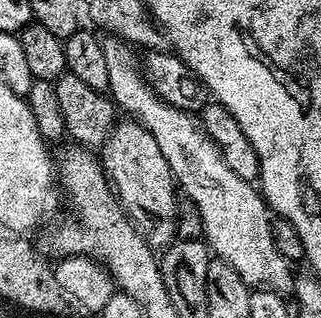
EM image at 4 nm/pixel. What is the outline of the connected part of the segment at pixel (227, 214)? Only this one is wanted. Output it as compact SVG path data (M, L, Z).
M106 34L101 44L103 57L107 57L108 94L120 110L121 107L125 110L126 116L136 119L155 137L159 153L167 157L178 188L184 198L195 201L199 217L203 217L201 234L210 252L227 261L251 289L262 287L288 296L293 289L295 271L283 253L275 249L271 238L271 212L260 190L231 169L225 152L190 112L172 107L151 90L130 44L111 34Z

